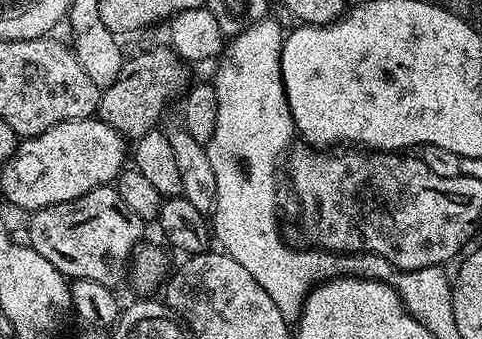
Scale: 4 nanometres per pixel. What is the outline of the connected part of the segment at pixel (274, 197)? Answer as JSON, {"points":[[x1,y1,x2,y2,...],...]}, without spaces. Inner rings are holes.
{"points":[[255,21,248,29,241,30,232,41,230,38,218,58,219,70,213,78,217,91,217,127,213,131,213,139,209,139,206,145,209,164,217,179,209,228,214,244,237,259,237,263,241,263,241,267,245,267,245,271,249,271,257,283,261,283,261,287,265,287,269,299,277,303,277,311,281,311,284,320,295,323,307,301,307,294,316,284,315,272,319,269,320,254,298,253,279,238,279,169,281,173,281,162,289,149,287,143,296,136,281,75,284,36,285,29,277,22]]}

